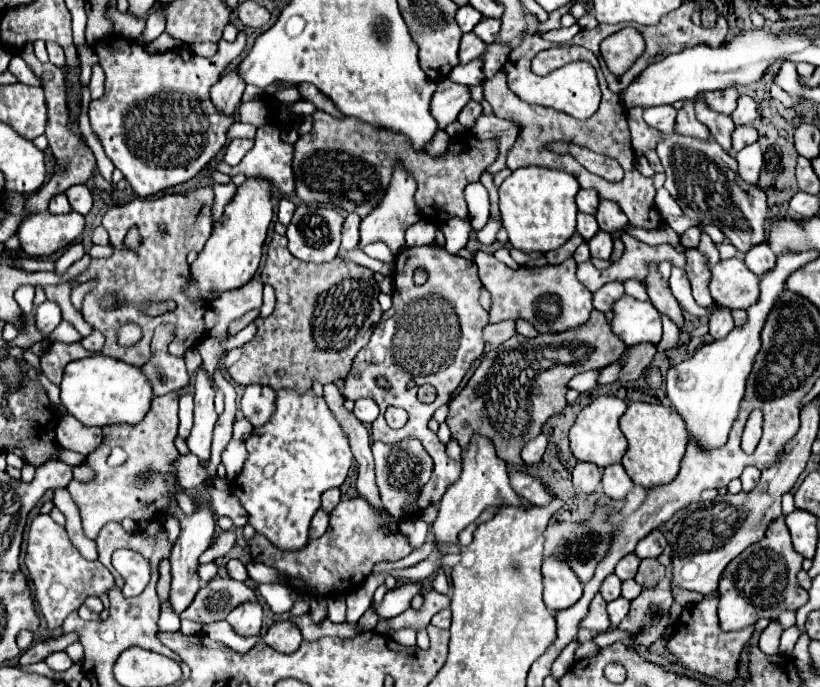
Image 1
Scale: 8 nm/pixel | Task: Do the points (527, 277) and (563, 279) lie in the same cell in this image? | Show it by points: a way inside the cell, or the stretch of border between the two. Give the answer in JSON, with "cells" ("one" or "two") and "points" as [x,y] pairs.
{"cells":"one","points":[[565,285]]}

